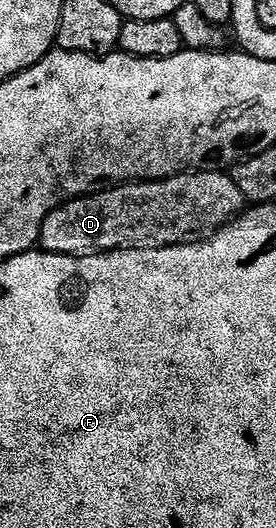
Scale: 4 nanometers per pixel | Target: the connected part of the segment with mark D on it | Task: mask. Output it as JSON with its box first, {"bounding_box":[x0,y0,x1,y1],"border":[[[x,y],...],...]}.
{"bounding_box":[38,171,245,255],"border":[[[193,171],[161,181],[116,183],[89,196],[75,197],[50,211],[40,228],[38,245],[46,253],[73,255],[137,247],[161,249],[187,242],[193,235],[215,231],[236,220],[245,209],[238,183],[224,171]]]}

